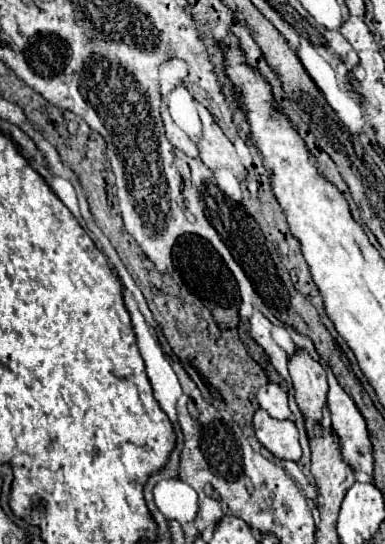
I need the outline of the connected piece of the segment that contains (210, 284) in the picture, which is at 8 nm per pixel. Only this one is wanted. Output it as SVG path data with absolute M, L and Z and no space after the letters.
M181 236L177 244L173 246L173 266L179 272L183 284L209 308L209 312L213 314L221 330L237 328L239 304L241 304L237 282L233 274L229 272L229 268L225 266L223 258L217 254L217 250L207 240L199 236Z

